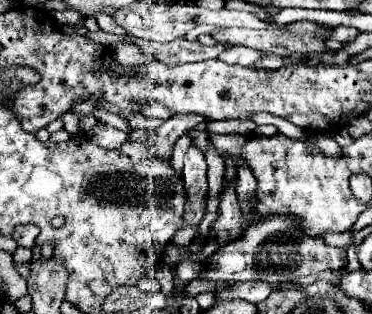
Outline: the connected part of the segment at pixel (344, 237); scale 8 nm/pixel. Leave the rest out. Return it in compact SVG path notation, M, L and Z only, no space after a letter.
M354 232L328 233L323 236L325 242L330 246L348 247L353 244Z

